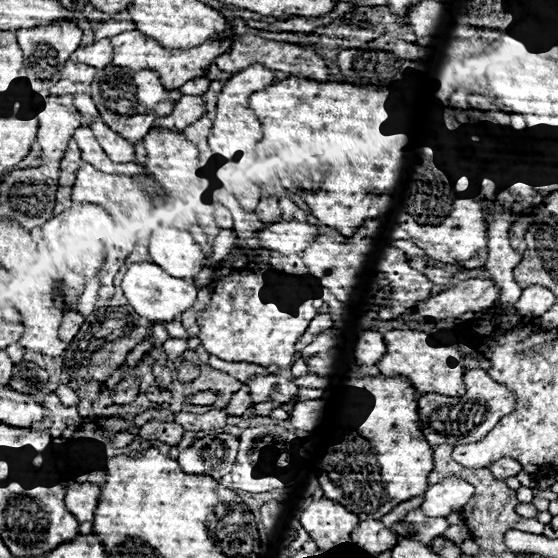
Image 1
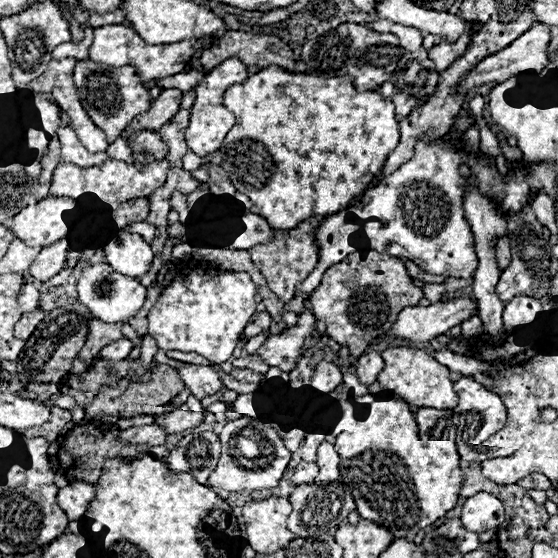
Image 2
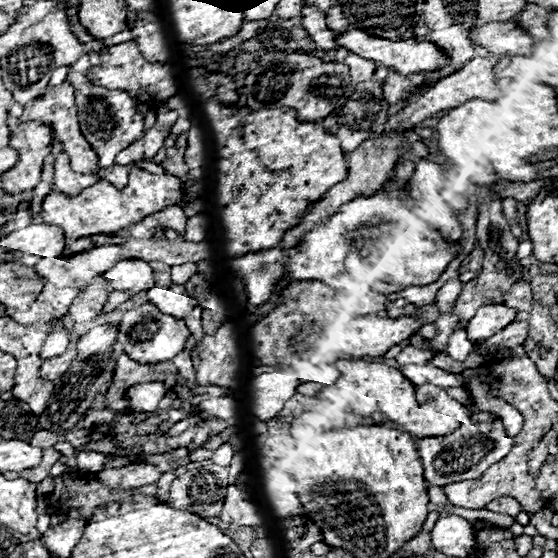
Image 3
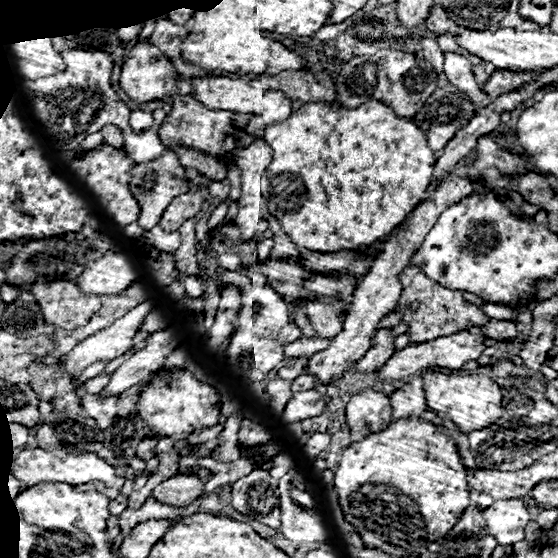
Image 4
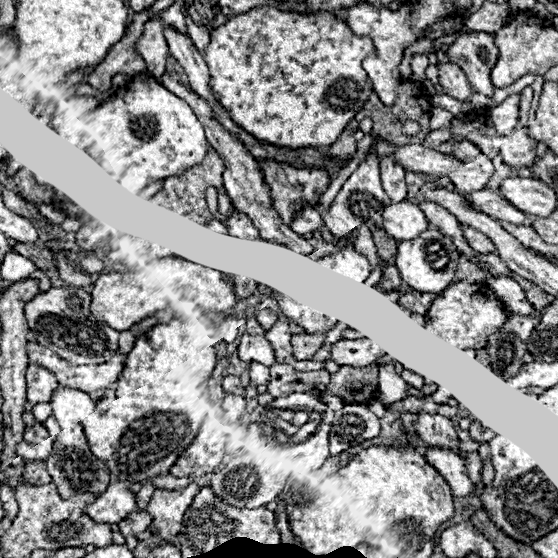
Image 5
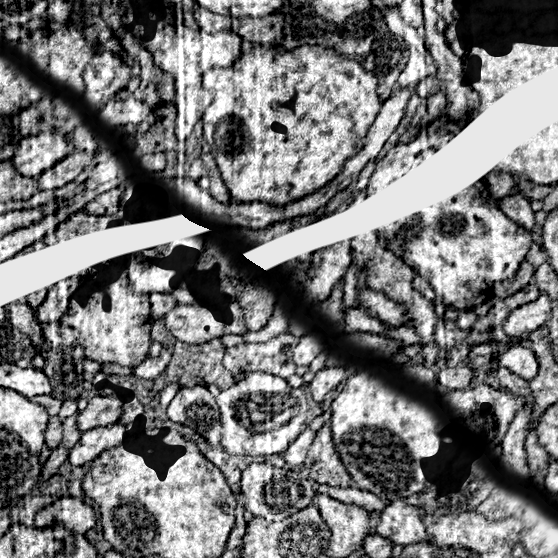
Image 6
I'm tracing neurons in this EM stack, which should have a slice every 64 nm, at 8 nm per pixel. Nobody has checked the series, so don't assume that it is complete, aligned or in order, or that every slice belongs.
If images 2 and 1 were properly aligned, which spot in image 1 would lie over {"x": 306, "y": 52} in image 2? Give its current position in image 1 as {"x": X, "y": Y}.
{"x": 341, "y": 62}

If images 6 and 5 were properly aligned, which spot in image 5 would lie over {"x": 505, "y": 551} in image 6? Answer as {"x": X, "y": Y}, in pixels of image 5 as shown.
{"x": 19, "y": 516}

